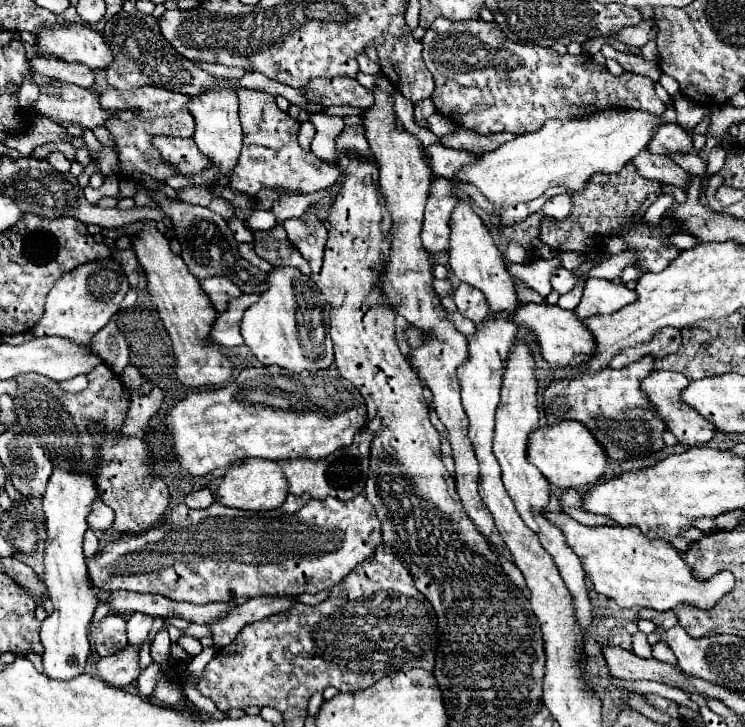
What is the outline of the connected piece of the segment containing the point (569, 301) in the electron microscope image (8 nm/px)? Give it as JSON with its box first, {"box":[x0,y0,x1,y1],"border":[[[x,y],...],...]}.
{"box":[557,276,588,310],"border":[[[584,276],[581,278],[581,280],[578,280],[573,290],[571,290],[569,294],[563,294],[563,296],[559,298],[559,302],[557,302],[557,304],[559,304],[561,308],[565,308],[565,310],[573,310],[573,308],[577,306],[579,298],[582,296],[584,284],[587,279],[588,277]]]}

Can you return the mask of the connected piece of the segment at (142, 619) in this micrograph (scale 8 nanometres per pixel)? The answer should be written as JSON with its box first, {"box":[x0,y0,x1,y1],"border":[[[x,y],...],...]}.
{"box":[127,614,155,648],"border":[[[131,614],[127,620],[127,636],[129,644],[141,648],[149,640],[149,632],[153,628],[155,618],[149,614]]]}

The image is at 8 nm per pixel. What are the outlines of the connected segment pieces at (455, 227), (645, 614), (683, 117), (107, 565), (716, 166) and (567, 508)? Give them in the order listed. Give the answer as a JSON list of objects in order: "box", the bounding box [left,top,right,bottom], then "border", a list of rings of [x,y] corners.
[{"box":[449,202,517,314],"border":[[[461,202],[451,214],[449,264],[461,282],[471,284],[473,288],[479,288],[485,294],[485,298],[491,306],[489,314],[501,312],[501,310],[507,310],[507,312],[515,310],[515,306],[517,306],[515,284],[505,270],[505,262],[501,258],[497,244],[491,238],[489,228],[483,224],[483,220],[479,218],[479,214],[473,210],[473,206],[469,202]]]},{"box":[638,608,678,630],"border":[[[642,608],[638,612],[638,617],[639,619],[649,619],[656,625],[662,626],[665,630],[668,630],[678,624],[678,619],[672,610],[659,612],[655,610],[648,611],[648,609]]]},{"box":[673,96,711,130],"border":[[[675,96],[673,104],[677,110],[677,124],[683,126],[685,130],[691,130],[693,126],[697,126],[703,120],[703,116],[707,116],[711,112],[709,108],[695,104],[687,96]]]},{"box":[87,494,381,604],"border":[[[363,494],[349,502],[339,502],[335,498],[309,500],[299,512],[247,512],[237,508],[227,508],[219,502],[203,510],[191,510],[179,504],[169,510],[167,518],[145,532],[123,534],[119,540],[107,542],[103,552],[87,558],[89,582],[99,590],[133,590],[133,592],[153,592],[167,596],[175,602],[191,604],[213,604],[229,602],[239,596],[297,596],[297,594],[317,594],[321,590],[331,590],[337,586],[357,564],[373,556],[377,544],[381,544],[381,526],[375,516],[373,506]]]},{"box":[707,146,727,174],"border":[[[722,146],[713,148],[707,158],[707,174],[715,174],[721,170],[725,164],[727,150]]]},{"box":[559,488,615,526],"border":[[[567,488],[563,490],[561,498],[559,498],[559,504],[561,504],[561,510],[565,514],[569,514],[573,520],[577,520],[579,524],[587,524],[587,526],[601,526],[601,524],[615,524],[613,520],[607,520],[603,516],[595,516],[595,514],[589,514],[581,508],[581,494],[573,488]]]}]

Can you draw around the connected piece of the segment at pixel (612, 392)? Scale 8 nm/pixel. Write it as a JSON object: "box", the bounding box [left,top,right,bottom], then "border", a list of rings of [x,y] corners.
{"box":[543,356,665,460],"border":[[[643,356],[637,362],[631,362],[623,366],[621,370],[615,368],[603,368],[599,374],[583,374],[573,380],[555,380],[551,382],[545,392],[543,392],[543,406],[545,406],[545,418],[549,424],[559,424],[561,420],[579,420],[583,422],[593,434],[597,434],[599,442],[607,450],[607,456],[611,460],[627,460],[627,458],[637,458],[645,456],[645,452],[659,452],[663,444],[663,432],[665,424],[659,420],[659,416],[653,412],[651,402],[645,398],[645,394],[639,390],[639,382],[653,370],[653,358]]]}

